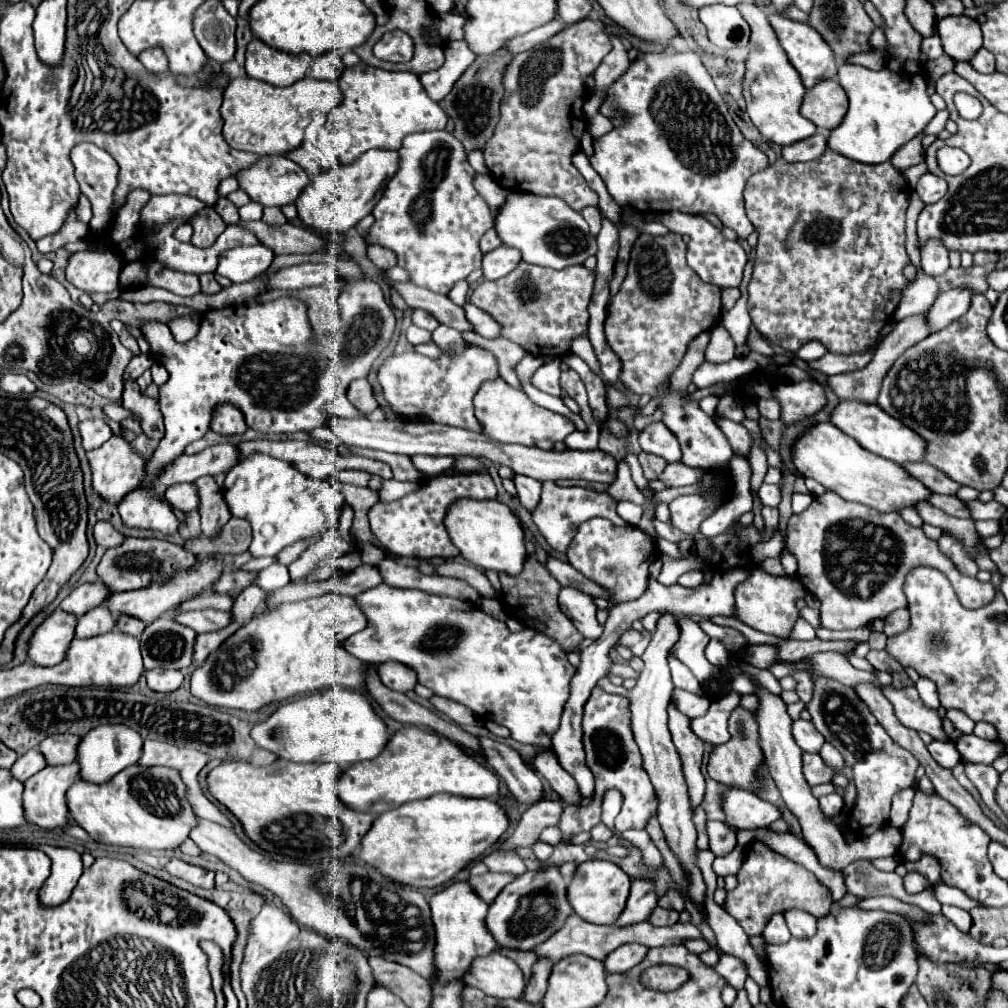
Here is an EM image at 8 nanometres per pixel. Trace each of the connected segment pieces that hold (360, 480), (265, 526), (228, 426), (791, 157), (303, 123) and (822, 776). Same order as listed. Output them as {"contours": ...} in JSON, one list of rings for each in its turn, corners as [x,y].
{"contours":[[[[347,469],[347,471],[337,473],[337,479],[339,479],[341,483],[351,483],[351,485],[361,485],[361,487],[367,487],[367,485],[369,485],[369,479],[371,479],[371,473],[367,473],[367,471]]],[[[255,453],[249,459],[239,462],[227,473],[225,479],[225,501],[231,509],[231,515],[247,519],[253,527],[253,543],[249,547],[253,557],[275,557],[281,549],[301,541],[301,539],[311,539],[331,527],[339,527],[339,517],[345,505],[343,495],[331,487],[331,483],[327,479],[311,479],[311,477],[303,477],[303,473],[299,473],[297,469],[293,469],[293,465]]],[[[221,405],[213,415],[211,429],[219,435],[241,435],[241,433],[245,433],[247,425],[245,425],[243,413],[237,407]]],[[[817,133],[809,139],[783,147],[783,159],[785,161],[811,161],[811,159],[821,157],[825,149],[827,149],[827,135]]],[[[239,77],[225,89],[221,105],[221,115],[225,119],[223,135],[225,141],[239,151],[251,151],[257,155],[287,155],[289,149],[297,149],[303,143],[311,111],[331,111],[341,101],[341,89],[337,83],[329,81],[305,77],[291,87],[273,87],[265,81]]],[[[803,753],[803,773],[807,777],[807,783],[819,785],[819,783],[829,783],[835,775],[835,769],[825,765],[819,753]]]]}

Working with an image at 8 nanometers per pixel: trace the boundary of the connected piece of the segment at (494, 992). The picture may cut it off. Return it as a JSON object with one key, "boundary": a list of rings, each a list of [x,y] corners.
{"boundary":[[[497,951],[473,961],[471,971],[465,975],[465,983],[497,999],[519,999],[527,985],[519,965]]]}

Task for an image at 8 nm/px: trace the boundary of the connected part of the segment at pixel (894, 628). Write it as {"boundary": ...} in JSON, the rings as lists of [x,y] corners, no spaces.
{"boundary":[[[897,609],[889,617],[885,617],[883,633],[887,637],[891,637],[891,635],[897,635],[897,633],[905,631],[907,627],[909,627],[909,611],[907,609]]]}

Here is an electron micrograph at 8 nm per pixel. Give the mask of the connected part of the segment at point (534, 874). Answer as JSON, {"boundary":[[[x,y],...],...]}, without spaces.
{"boundary":[[[549,865],[547,869],[527,871],[515,881],[511,881],[489,905],[487,927],[493,933],[495,941],[507,949],[533,949],[547,937],[551,937],[557,929],[561,929],[567,917],[573,913],[571,905],[565,897],[567,881],[559,873],[557,865]]]}

